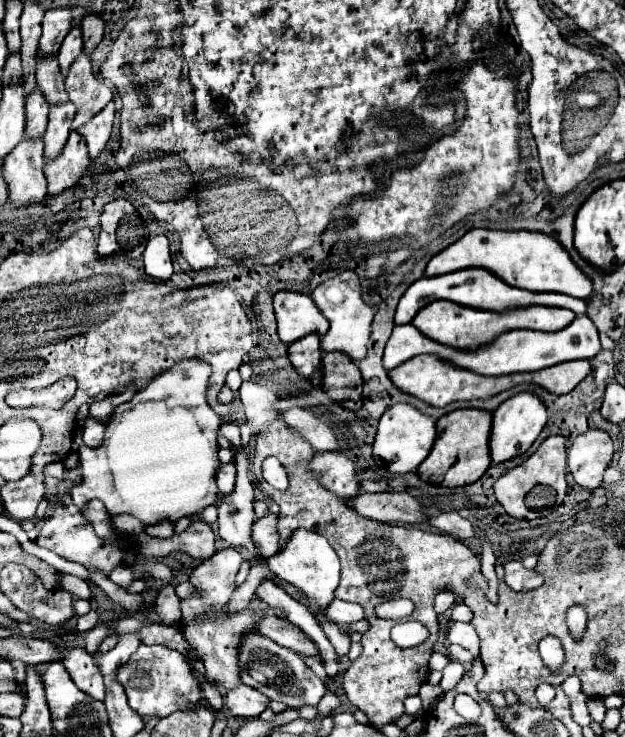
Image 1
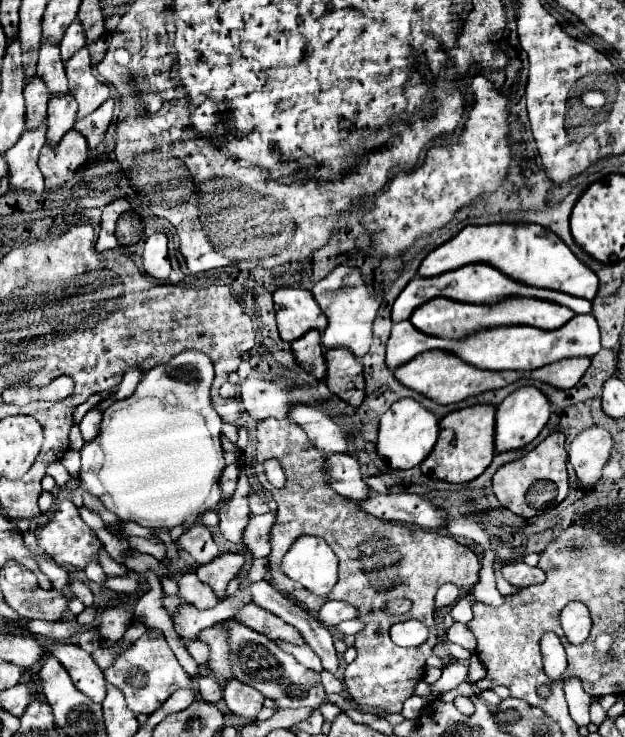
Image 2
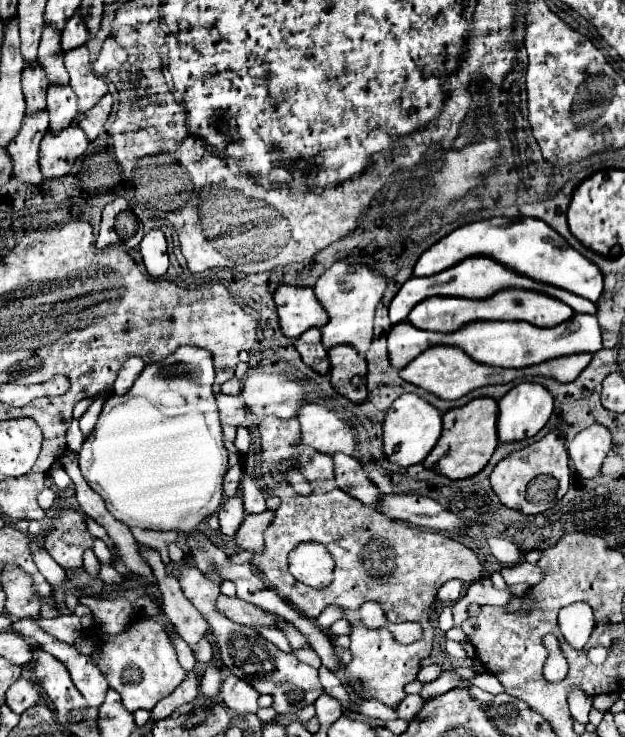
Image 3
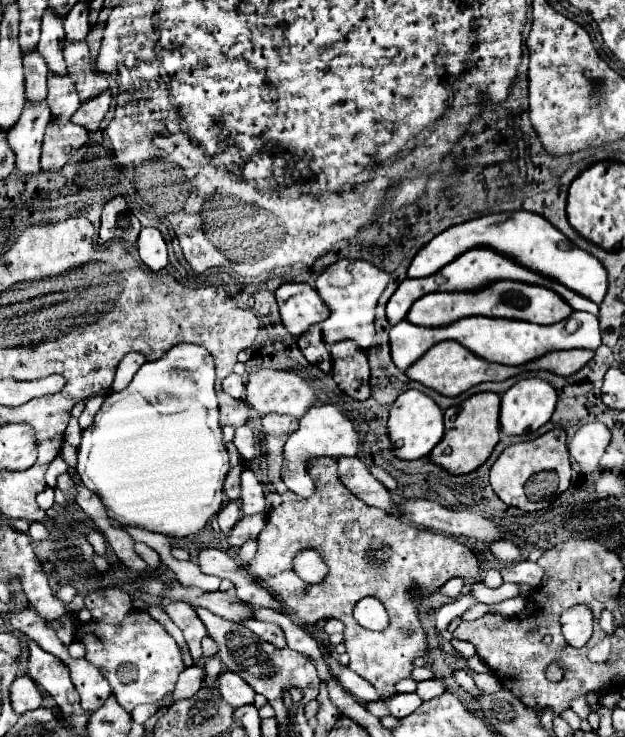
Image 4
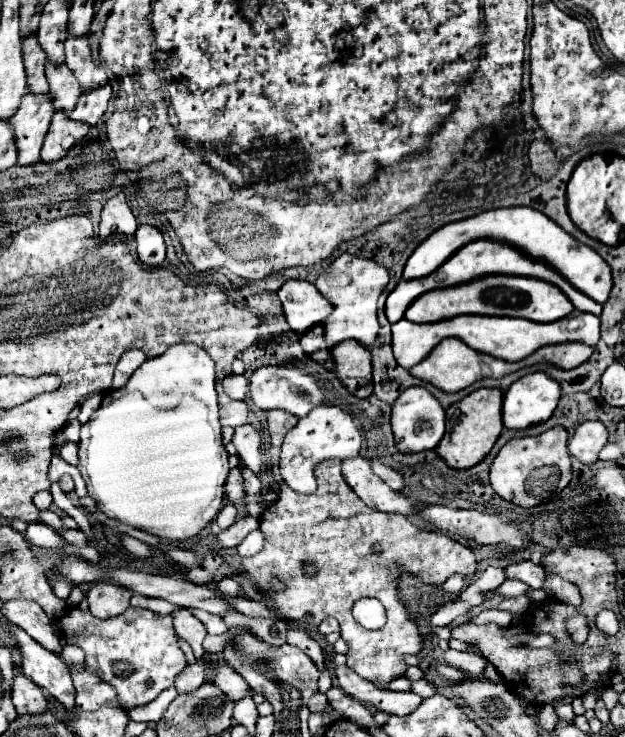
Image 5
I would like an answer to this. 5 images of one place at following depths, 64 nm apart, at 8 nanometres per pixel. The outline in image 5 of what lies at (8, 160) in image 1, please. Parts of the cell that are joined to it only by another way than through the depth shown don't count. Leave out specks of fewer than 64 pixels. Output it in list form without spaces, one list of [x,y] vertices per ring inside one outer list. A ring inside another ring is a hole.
[[[28,90],[26,96],[22,96],[18,112],[10,118],[18,146],[18,164],[24,166],[40,160],[40,148],[54,112],[54,100],[50,100],[50,92],[34,94]]]

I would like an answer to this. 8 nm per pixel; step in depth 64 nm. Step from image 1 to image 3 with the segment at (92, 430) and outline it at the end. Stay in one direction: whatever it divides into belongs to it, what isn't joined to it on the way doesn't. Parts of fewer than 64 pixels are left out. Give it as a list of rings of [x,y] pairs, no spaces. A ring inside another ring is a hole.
[[[94,398],[94,402],[90,404],[90,408],[82,414],[82,418],[80,418],[80,430],[84,432],[84,436],[88,436],[88,430],[94,428],[96,418],[98,418],[98,414],[102,410],[102,404],[104,404],[102,398]]]

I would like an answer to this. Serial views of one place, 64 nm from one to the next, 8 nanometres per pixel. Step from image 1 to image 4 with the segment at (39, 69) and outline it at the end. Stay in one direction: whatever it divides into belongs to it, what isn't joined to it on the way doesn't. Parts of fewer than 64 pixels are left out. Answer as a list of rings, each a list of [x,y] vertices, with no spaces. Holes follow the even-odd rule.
[[[46,10],[46,16],[42,16],[42,36],[38,42],[38,52],[44,56],[50,72],[54,74],[66,74],[66,62],[62,56],[62,46],[66,42],[64,36],[64,16],[54,14],[54,10]]]

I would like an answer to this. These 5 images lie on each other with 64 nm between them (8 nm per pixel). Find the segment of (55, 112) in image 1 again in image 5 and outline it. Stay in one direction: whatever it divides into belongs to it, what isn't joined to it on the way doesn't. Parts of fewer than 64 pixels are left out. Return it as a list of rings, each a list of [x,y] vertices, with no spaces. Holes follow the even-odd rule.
[[[46,60],[46,78],[54,96],[54,108],[68,114],[82,92],[78,80],[74,80],[74,74],[66,68],[66,64],[54,64],[50,60]]]

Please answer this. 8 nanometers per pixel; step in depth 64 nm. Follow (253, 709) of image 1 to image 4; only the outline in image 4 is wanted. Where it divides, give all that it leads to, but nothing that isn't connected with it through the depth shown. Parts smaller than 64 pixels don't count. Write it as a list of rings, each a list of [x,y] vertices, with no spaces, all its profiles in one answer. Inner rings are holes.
[[[230,670],[220,672],[216,684],[218,684],[218,690],[220,690],[220,694],[224,696],[224,700],[226,700],[230,706],[234,706],[234,708],[254,702],[254,694],[256,694],[256,692],[254,692],[238,674],[234,674],[234,672],[230,672]]]

